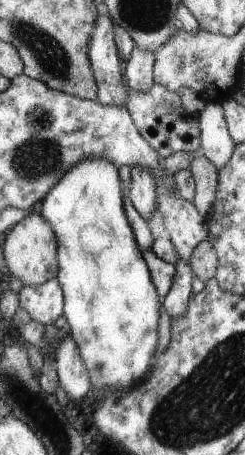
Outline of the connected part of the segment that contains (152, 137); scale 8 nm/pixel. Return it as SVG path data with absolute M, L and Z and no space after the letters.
M154 82L146 92L131 92L125 100L125 107L131 113L144 140L156 149L162 159L178 151L194 153L200 149L199 111L186 110L178 92L168 90L164 85Z

